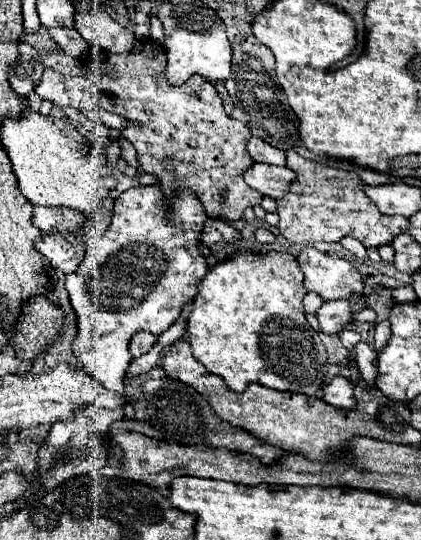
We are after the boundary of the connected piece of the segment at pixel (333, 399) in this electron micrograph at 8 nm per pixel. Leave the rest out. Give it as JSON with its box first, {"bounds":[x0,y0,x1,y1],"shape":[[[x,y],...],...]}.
{"bounds":[323,376,355,410],"shape":[[[335,376],[333,382],[323,386],[323,400],[331,406],[341,408],[341,410],[353,410],[355,408],[355,396],[353,396],[351,380],[347,380],[343,376]]]}

